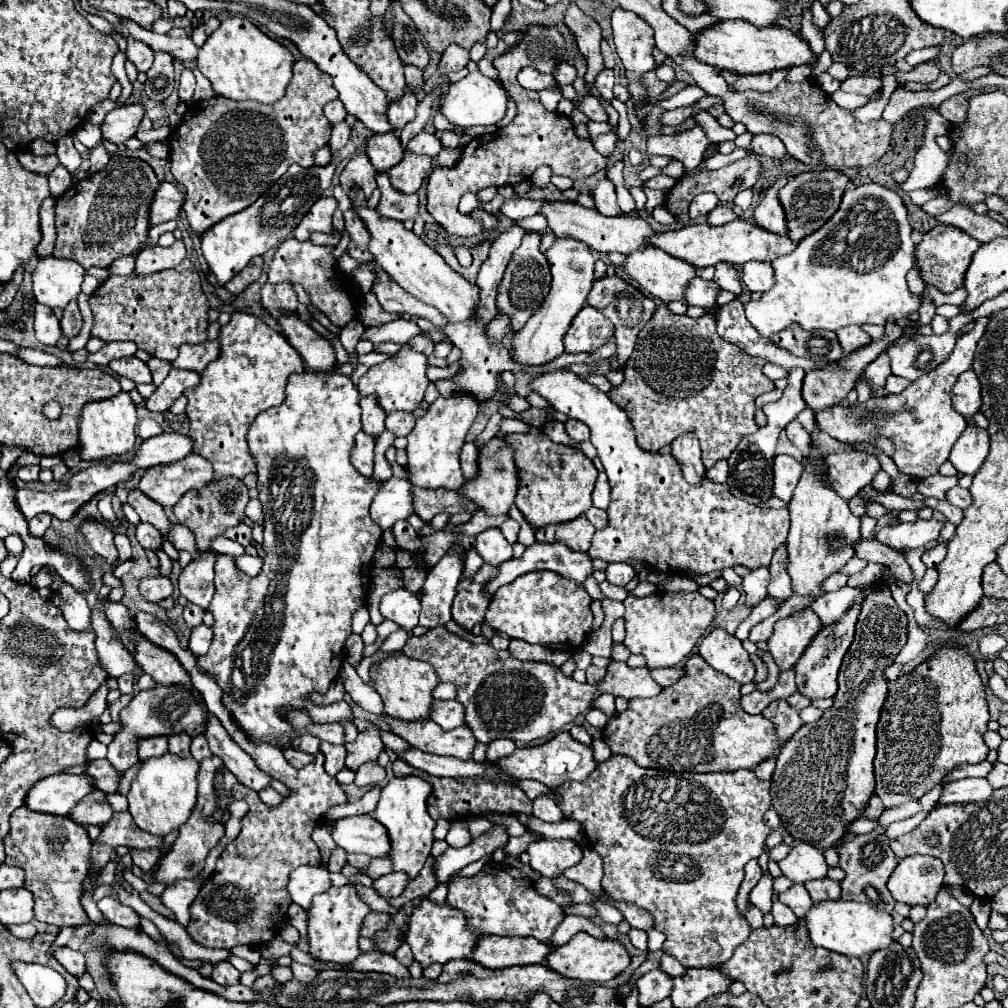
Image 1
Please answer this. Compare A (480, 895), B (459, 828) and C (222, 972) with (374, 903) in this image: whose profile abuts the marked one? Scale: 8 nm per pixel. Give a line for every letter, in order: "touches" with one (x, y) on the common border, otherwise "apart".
A: apart
B: apart
C: apart

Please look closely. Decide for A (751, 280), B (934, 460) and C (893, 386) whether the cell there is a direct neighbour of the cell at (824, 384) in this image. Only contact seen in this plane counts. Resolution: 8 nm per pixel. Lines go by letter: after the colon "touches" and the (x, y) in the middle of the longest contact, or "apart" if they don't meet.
A: apart
B: touches (830, 406)
C: apart

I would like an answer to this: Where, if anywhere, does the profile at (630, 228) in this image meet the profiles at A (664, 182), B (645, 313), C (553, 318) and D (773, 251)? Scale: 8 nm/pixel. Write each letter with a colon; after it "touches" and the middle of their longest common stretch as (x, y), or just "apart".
A: apart
B: apart
C: touches (576, 239)
D: touches (647, 237)

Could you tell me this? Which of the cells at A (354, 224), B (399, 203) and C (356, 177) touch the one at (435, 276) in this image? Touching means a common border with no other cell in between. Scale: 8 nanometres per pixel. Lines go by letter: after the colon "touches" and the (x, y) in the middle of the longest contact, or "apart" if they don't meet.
A: touches (367, 231)
B: touches (387, 216)
C: touches (359, 187)

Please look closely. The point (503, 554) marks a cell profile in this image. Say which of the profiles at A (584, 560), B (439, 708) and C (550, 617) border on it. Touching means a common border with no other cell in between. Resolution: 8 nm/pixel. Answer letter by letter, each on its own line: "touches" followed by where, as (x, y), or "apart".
A: touches (504, 561)
B: apart
C: apart

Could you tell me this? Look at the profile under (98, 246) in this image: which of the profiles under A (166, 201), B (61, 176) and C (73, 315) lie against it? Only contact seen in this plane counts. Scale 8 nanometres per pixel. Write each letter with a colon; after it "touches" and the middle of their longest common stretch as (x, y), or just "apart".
A: touches (150, 203)
B: touches (65, 191)
C: apart

